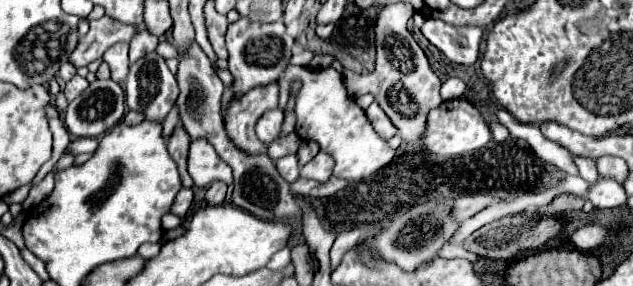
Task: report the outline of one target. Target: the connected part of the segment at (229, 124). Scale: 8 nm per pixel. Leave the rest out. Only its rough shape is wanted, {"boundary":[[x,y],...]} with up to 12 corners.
{"boundary":[[279,85],[239,97],[225,119],[229,141],[249,153],[267,153],[255,123],[277,107]]}

